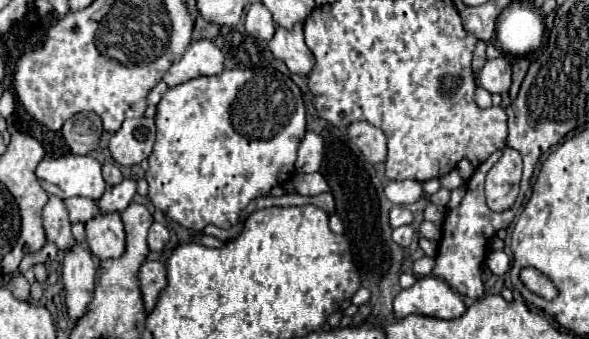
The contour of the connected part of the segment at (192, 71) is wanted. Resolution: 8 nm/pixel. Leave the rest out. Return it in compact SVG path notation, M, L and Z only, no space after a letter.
M201 39L191 43L183 57L167 69L163 81L169 87L175 87L195 77L219 75L223 71L223 61L225 61L223 51L213 41Z

